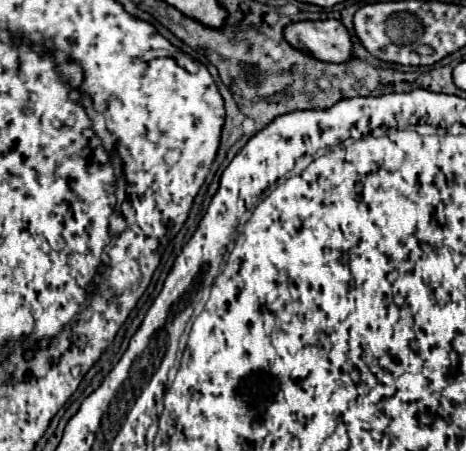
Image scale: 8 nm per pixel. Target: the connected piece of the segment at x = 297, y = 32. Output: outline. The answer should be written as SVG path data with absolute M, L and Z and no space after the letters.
M336 19L290 23L284 39L298 51L310 53L324 63L346 63L352 57L352 41L346 27Z

